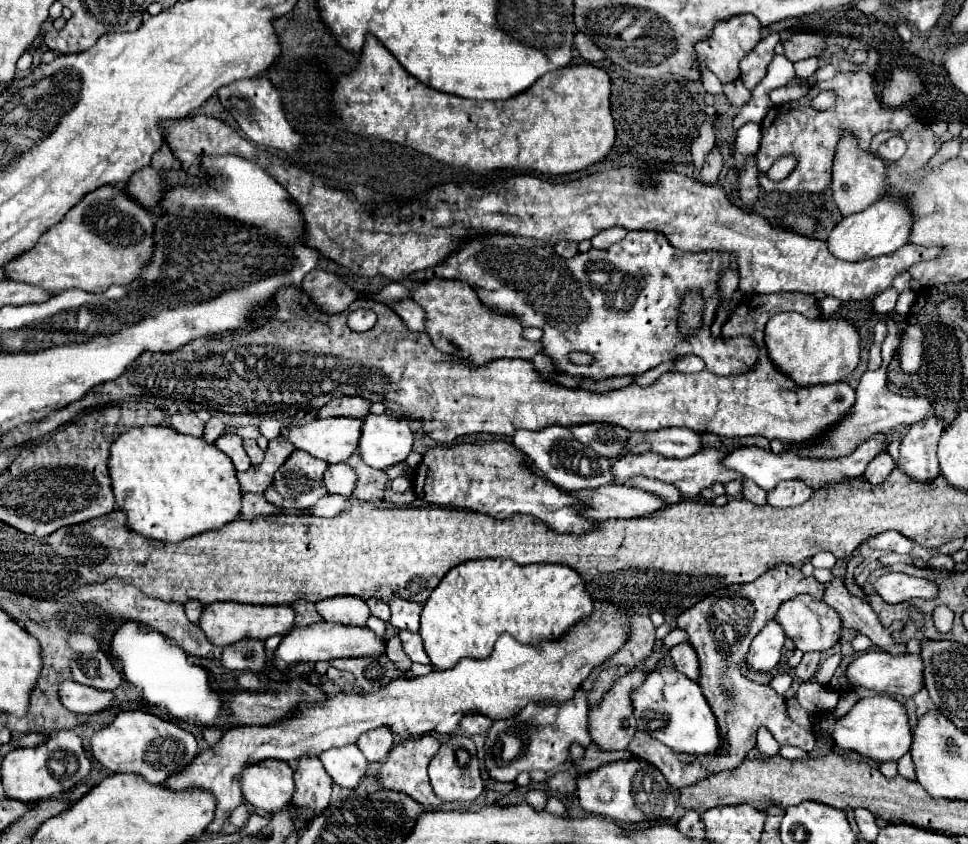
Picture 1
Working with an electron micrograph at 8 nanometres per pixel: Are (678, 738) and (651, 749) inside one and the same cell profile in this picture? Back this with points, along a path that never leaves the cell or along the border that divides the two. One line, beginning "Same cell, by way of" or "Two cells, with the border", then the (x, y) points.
Two cells, with the border (637, 731), (645, 732), (646, 735), (661, 741), (671, 750), (684, 753), (684, 755), (689, 757)

